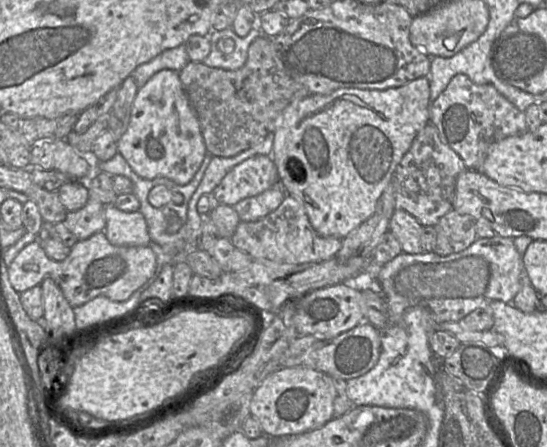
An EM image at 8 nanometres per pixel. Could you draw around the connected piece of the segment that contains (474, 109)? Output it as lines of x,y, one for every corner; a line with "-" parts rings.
464,74
454,76
446,89
431,103
429,122
438,129
441,141
461,157
466,168
478,171
481,170
493,144
504,138
529,131
524,111
515,107
499,93
494,85
477,85

